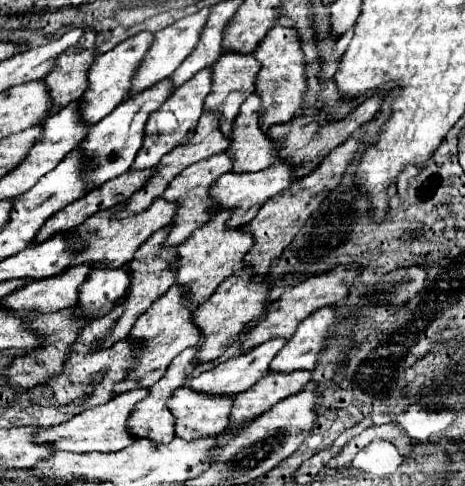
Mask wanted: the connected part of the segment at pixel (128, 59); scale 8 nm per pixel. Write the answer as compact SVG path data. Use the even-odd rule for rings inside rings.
M139 33L135 37L129 37L125 39L123 43L119 43L115 49L99 55L93 65L89 67L87 71L87 89L85 93L81 95L81 103L79 103L79 115L81 115L81 121L87 123L87 125L93 125L97 121L101 121L105 115L109 115L127 95L129 95L129 89L131 89L131 77L133 73L137 71L139 63L141 63L141 57L145 55L145 51L149 49L153 41L153 35L151 33Z

